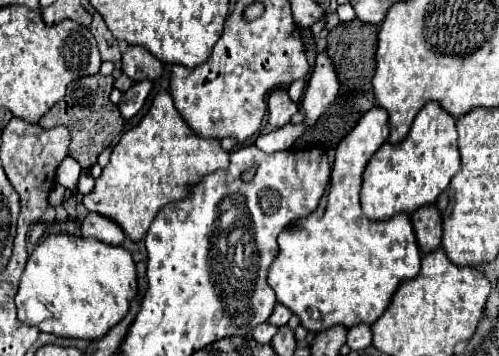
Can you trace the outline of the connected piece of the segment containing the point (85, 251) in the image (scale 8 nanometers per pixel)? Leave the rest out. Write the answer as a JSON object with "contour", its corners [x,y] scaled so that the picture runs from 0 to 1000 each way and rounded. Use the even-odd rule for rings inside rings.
{"contour":[[[128,649],[100,654],[56,722],[32,829],[36,896],[120,947],[200,952],[248,896],[273,817],[273,744],[248,694]]]}

